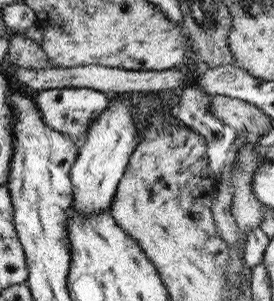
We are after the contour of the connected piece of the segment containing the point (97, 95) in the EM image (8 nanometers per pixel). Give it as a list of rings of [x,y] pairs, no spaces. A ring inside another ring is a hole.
[[[52,88],[42,90],[34,97],[36,108],[42,116],[42,122],[52,128],[54,132],[60,132],[68,136],[72,142],[81,143],[86,136],[86,130],[90,122],[100,117],[108,106],[108,98],[103,92],[90,88]]]

